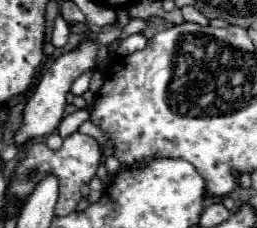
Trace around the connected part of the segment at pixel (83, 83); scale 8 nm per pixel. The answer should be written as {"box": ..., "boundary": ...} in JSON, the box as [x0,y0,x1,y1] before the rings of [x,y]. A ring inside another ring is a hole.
{"box":[71,71,93,96],"boundary":[[[93,71],[82,74],[71,86],[71,92],[75,96],[83,95],[89,89],[89,83]]]}

